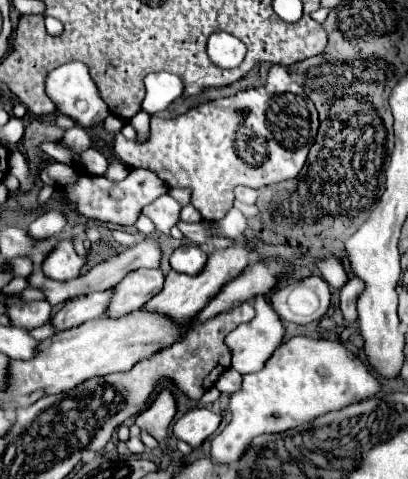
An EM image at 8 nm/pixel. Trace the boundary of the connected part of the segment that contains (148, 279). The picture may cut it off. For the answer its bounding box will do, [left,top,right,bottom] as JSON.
[105,268,165,316]

